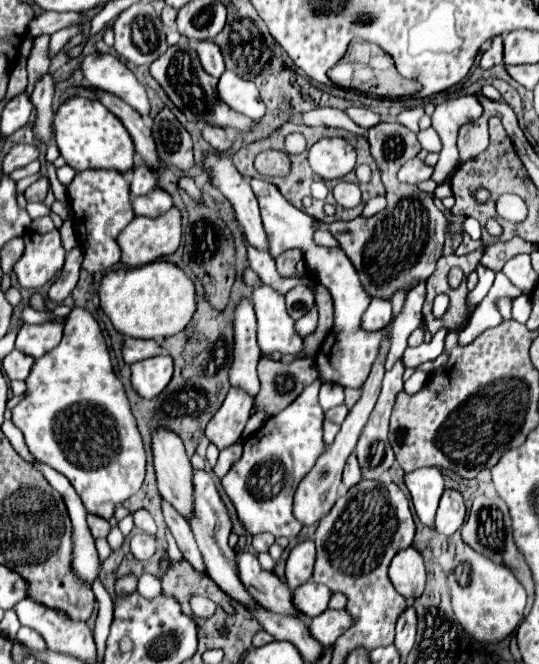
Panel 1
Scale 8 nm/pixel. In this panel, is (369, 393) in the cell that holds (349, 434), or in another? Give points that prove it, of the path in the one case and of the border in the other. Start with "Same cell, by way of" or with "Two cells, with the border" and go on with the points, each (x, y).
Same cell, by way of (357, 414)

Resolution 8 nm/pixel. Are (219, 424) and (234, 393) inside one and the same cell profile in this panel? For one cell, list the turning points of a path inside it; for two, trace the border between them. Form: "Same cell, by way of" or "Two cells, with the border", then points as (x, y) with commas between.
Same cell, by way of (227, 409)

